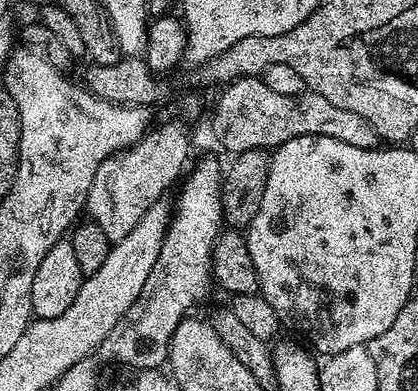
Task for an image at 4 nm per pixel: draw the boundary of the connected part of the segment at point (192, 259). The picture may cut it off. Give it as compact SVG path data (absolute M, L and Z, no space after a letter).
M203 158L184 177L160 255L145 280L141 295L97 348L98 352L111 352L113 362L122 360L129 366L139 366L135 368L162 367L167 362L168 348L177 324L188 315L193 304L205 299L213 289L213 250L225 224L220 202L222 175L222 167L219 168L215 159Z

